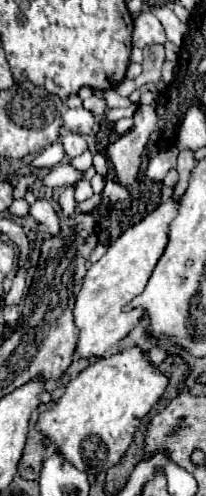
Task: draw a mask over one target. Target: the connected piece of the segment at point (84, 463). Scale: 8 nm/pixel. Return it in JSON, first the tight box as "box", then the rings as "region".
{"box":[37,346,169,472],"region":[[[139,346],[119,350],[99,358],[71,380],[61,400],[39,416],[37,428],[79,470],[107,472],[127,452],[141,418],[159,402],[167,384],[169,378],[151,364]]]}

